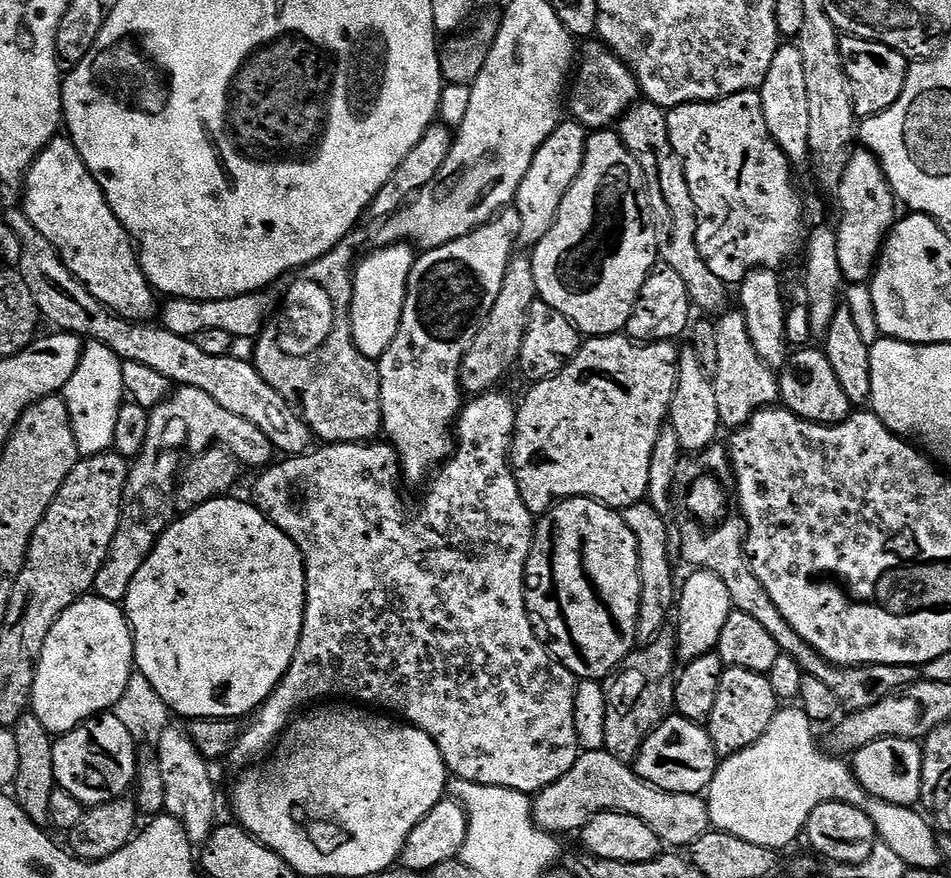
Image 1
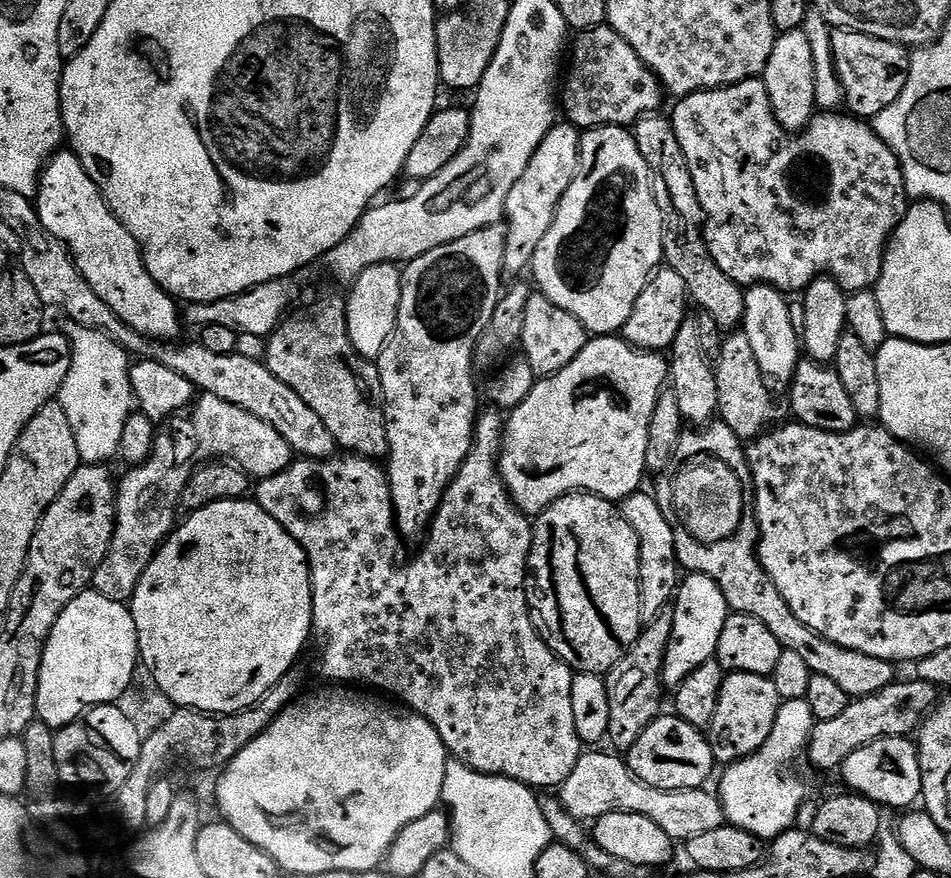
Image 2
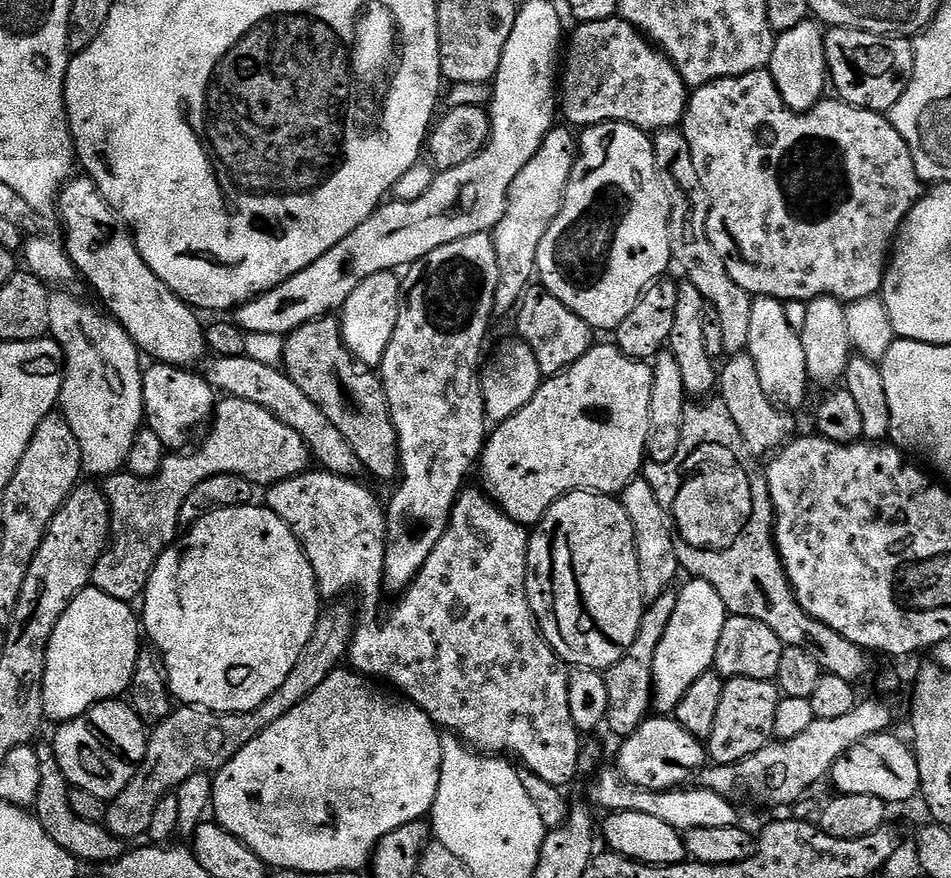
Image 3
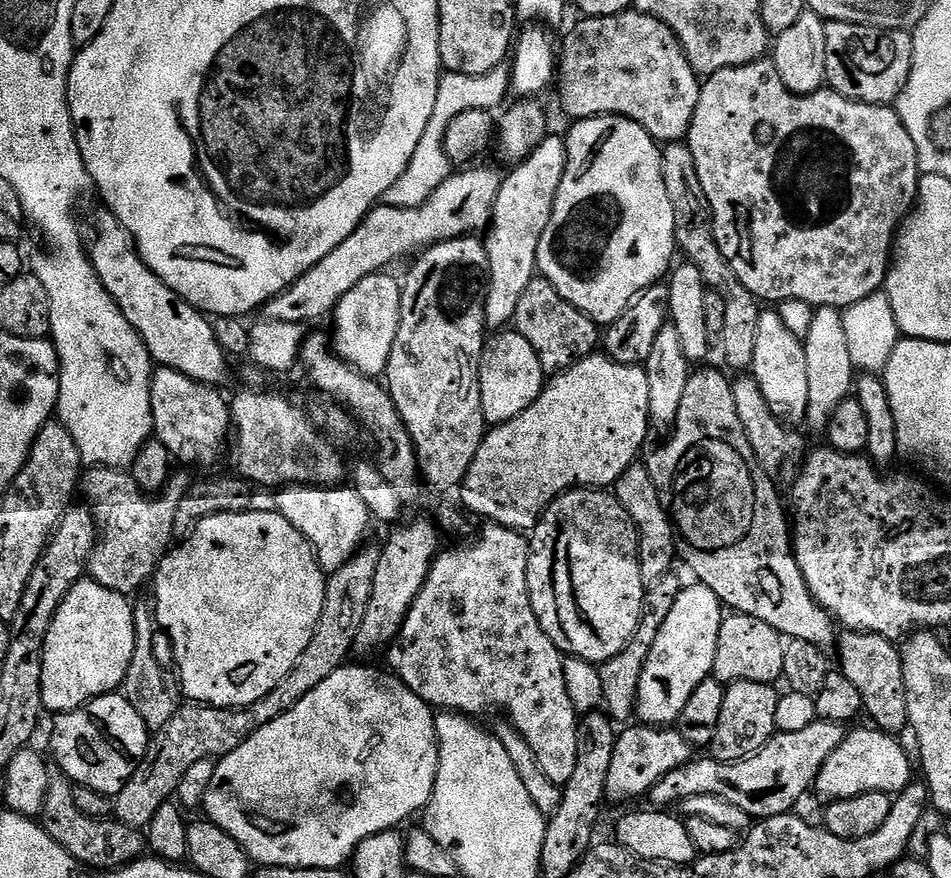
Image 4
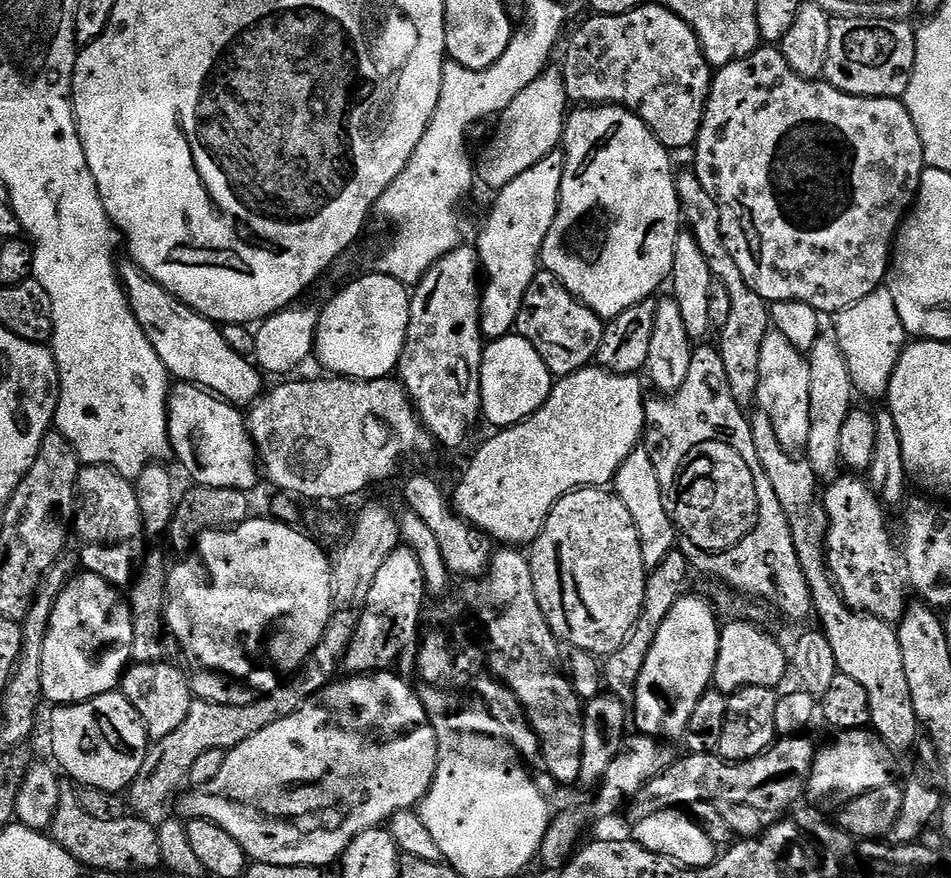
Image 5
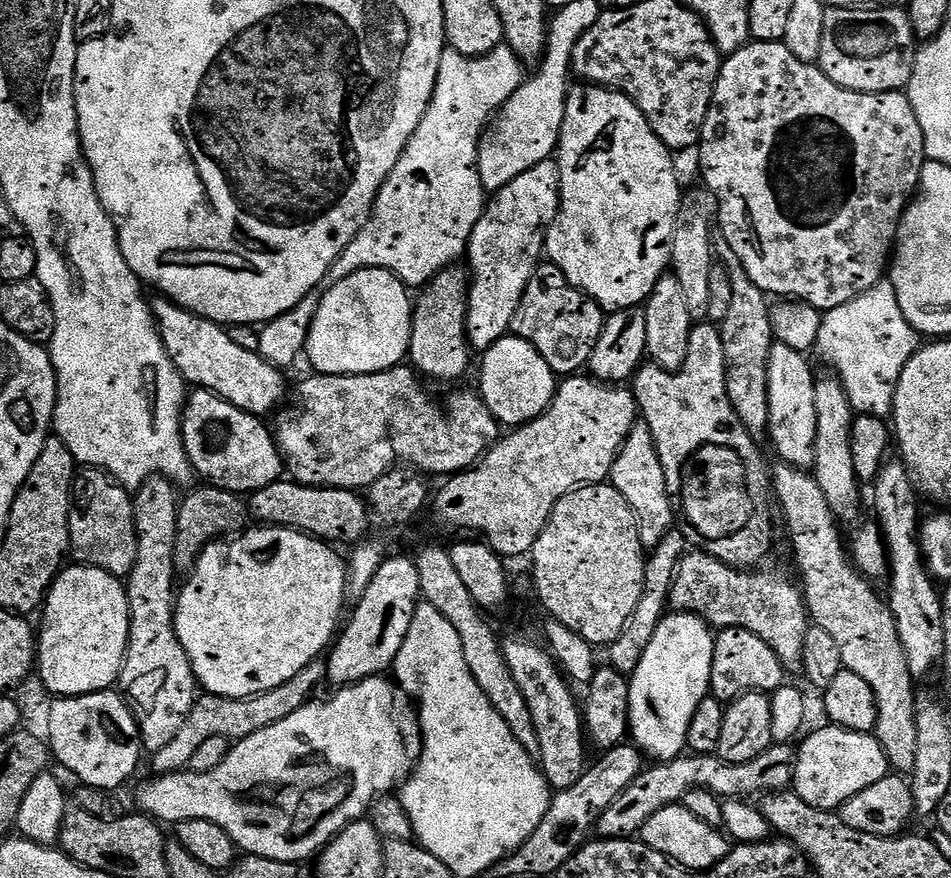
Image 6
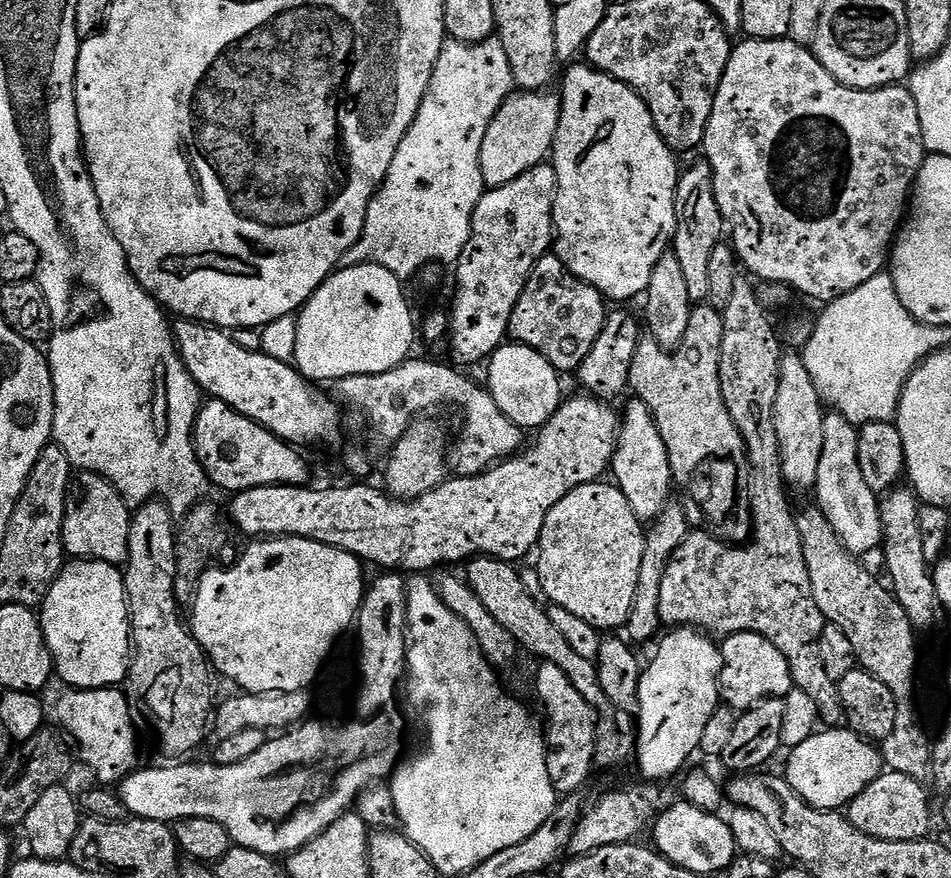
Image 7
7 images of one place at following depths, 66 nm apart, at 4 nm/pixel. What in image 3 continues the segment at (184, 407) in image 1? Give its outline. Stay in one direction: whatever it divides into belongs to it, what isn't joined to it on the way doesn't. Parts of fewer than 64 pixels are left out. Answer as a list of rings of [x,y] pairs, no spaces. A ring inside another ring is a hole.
[[[225,395],[215,405],[211,426],[208,437],[201,442],[197,452],[184,457],[180,454],[165,455],[158,474],[151,480],[117,474],[103,481],[102,491],[108,499],[108,517],[112,520],[112,527],[108,546],[96,560],[92,571],[91,587],[102,590],[102,594],[110,594],[110,598],[139,601],[158,558],[162,558],[164,551],[178,539],[182,528],[182,502],[190,498],[190,490],[194,490],[198,482],[206,482],[206,478],[218,474],[238,474],[257,486],[271,486],[300,476],[309,471],[313,463],[306,442],[270,410],[254,402]]]

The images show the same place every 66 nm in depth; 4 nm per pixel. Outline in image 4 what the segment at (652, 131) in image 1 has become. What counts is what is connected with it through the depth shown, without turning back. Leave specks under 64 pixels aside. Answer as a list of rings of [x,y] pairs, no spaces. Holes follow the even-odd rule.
[[[687,143],[663,145],[662,178],[670,194],[670,202],[676,211],[676,247],[683,259],[694,265],[702,274],[709,289],[724,296],[726,302],[726,327],[722,330],[722,355],[724,360],[736,370],[751,369],[754,362],[754,345],[758,335],[758,318],[762,311],[761,301],[757,300],[730,270],[730,262],[718,250],[718,242],[712,233],[712,208],[708,205],[702,182],[698,182],[698,170],[694,166],[694,154],[690,154]]]

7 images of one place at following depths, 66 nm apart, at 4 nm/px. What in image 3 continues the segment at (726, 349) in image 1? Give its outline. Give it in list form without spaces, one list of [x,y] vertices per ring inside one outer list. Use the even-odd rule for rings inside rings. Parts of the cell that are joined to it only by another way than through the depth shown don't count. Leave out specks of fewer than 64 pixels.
[[[741,354],[728,356],[724,362],[718,372],[718,398],[726,402],[726,410],[730,410],[730,418],[734,418],[734,426],[738,426],[738,434],[742,434],[742,442],[746,442],[753,457],[771,457],[797,435],[796,420],[792,417],[795,415],[773,404],[766,390],[762,390],[758,370],[754,370],[754,358]]]

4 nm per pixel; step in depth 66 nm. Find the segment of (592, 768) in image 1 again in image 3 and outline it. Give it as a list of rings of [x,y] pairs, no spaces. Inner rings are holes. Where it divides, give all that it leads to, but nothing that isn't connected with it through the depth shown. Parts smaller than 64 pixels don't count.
[[[609,766],[595,773],[596,785],[592,788],[592,796],[596,799],[597,809],[605,808],[605,813],[637,812],[638,814],[650,814],[674,826],[679,832],[686,833],[692,828],[704,826],[737,826],[741,823],[740,816],[736,813],[737,805],[724,796],[714,794],[711,788],[697,787],[696,792],[691,792],[691,787],[684,786],[679,790],[666,792],[651,792],[645,788],[634,786],[615,767]]]

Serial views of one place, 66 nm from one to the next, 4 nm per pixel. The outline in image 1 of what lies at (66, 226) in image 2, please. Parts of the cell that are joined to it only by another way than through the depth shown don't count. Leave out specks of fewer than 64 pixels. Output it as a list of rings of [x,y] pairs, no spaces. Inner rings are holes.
[[[64,134],[55,136],[31,164],[22,184],[23,188],[25,187],[22,209],[27,218],[39,234],[60,251],[62,262],[81,280],[86,290],[122,319],[135,322],[151,321],[151,316],[155,312],[157,315],[158,312],[158,296],[140,268],[138,249],[128,231],[118,222],[114,210],[110,210],[104,192],[98,186],[86,162],[82,162],[82,154],[78,154],[72,139]]]

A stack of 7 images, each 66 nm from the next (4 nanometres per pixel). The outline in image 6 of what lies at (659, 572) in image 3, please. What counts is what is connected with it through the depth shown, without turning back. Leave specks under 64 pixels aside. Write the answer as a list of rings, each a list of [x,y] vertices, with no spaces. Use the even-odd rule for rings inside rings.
[[[643,422],[633,424],[626,442],[620,448],[618,458],[612,467],[610,483],[626,498],[638,526],[638,538],[646,550],[655,550],[665,543],[674,518],[674,498],[666,486],[666,474],[654,446],[654,438],[648,425]]]

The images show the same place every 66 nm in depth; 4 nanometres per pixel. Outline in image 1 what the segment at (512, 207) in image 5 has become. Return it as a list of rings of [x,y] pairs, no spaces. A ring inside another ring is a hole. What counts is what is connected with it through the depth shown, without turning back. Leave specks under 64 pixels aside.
[[[568,118],[557,124],[550,134],[550,138],[546,138],[546,142],[542,142],[542,146],[538,146],[538,150],[530,162],[530,170],[526,170],[526,178],[522,178],[522,182],[518,186],[514,201],[514,207],[518,210],[518,218],[522,218],[521,245],[534,246],[542,238],[546,238],[546,234],[550,234],[550,230],[558,218],[562,198],[566,198],[570,186],[574,186],[574,182],[582,170],[589,135],[589,129],[585,128],[583,124]]]

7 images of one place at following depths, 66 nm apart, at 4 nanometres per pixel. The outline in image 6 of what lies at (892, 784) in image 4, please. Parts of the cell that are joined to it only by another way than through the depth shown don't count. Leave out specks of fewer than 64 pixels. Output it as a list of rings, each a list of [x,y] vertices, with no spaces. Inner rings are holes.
[[[829,726],[817,733],[809,735],[804,745],[799,745],[796,757],[796,778],[794,781],[795,795],[823,812],[835,813],[856,792],[866,790],[866,786],[874,786],[874,782],[882,782],[890,774],[890,765],[882,750],[880,741],[875,735],[866,732],[848,732],[845,728]]]

